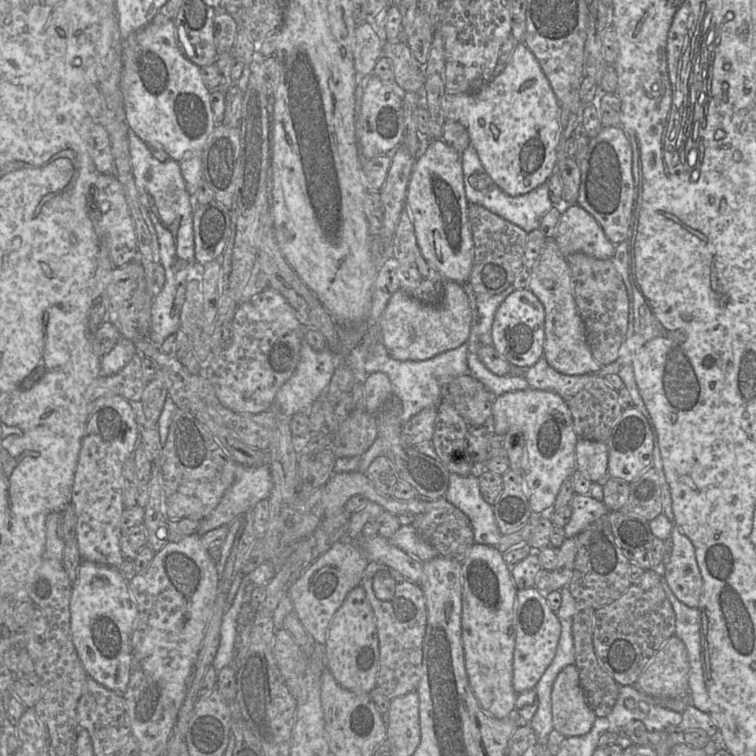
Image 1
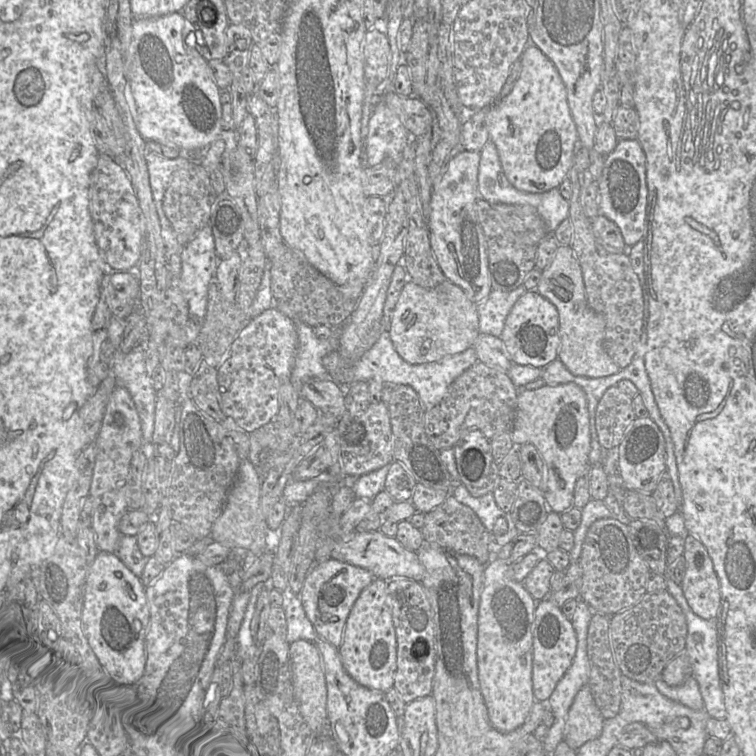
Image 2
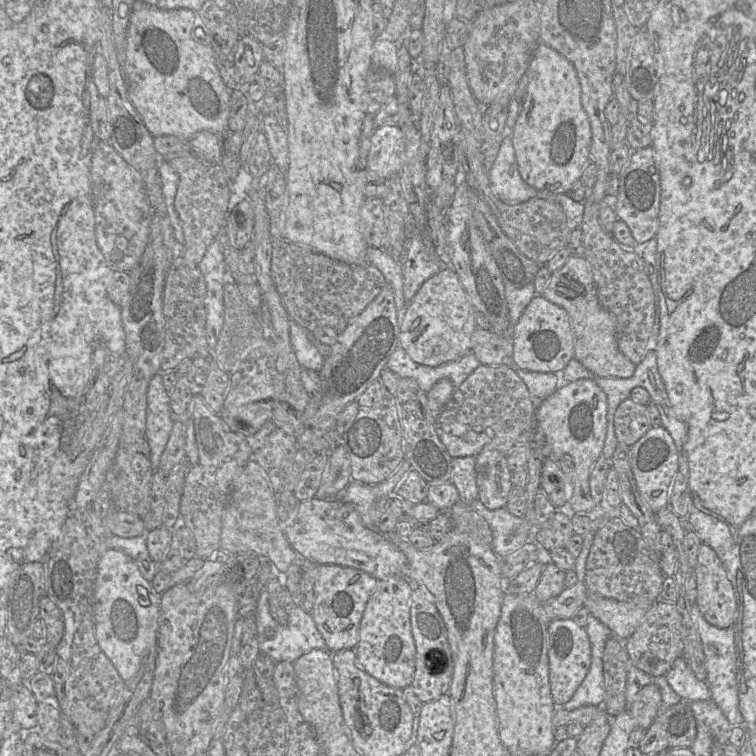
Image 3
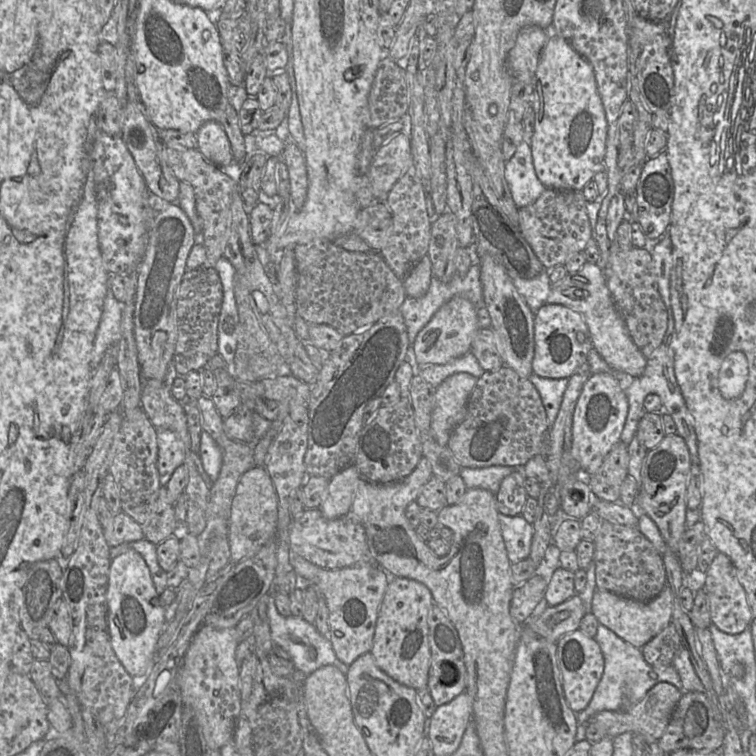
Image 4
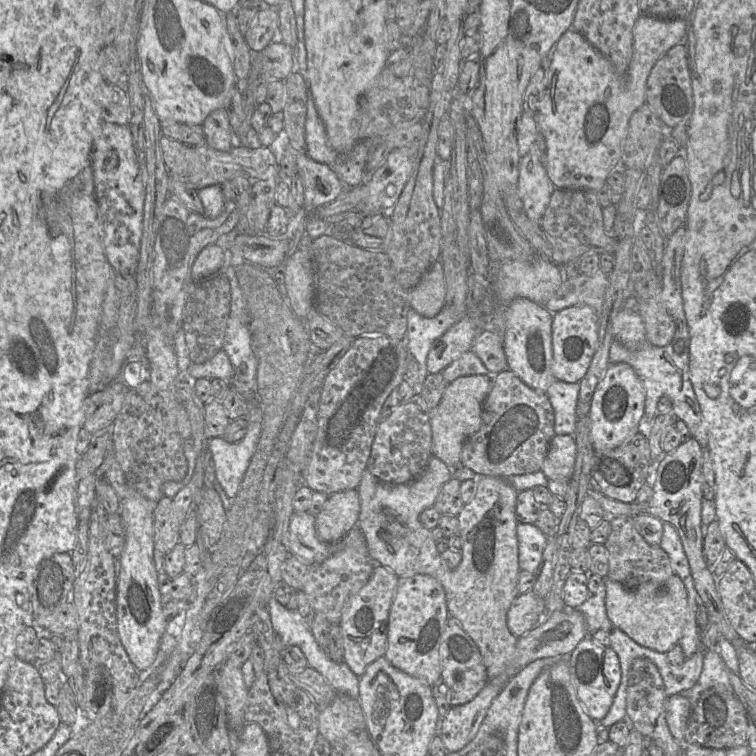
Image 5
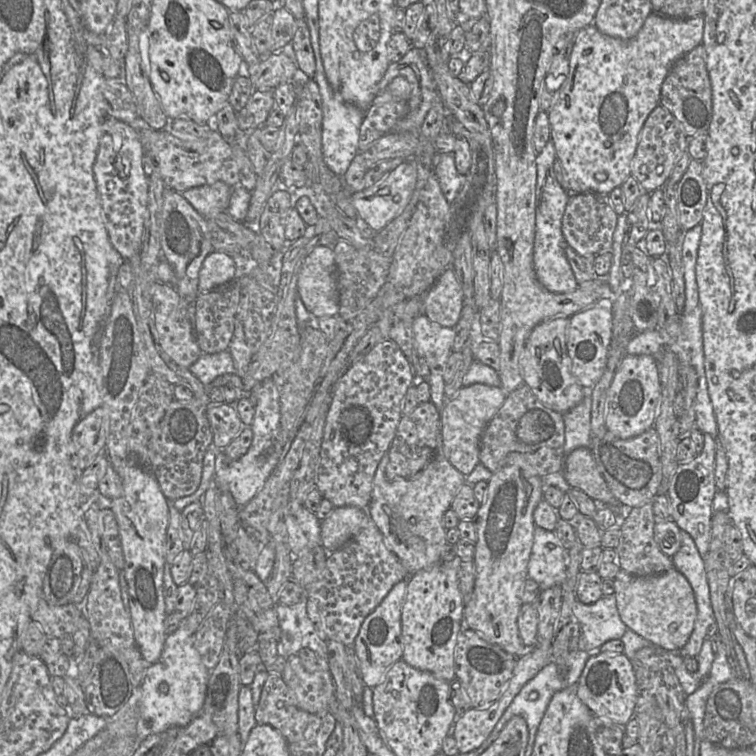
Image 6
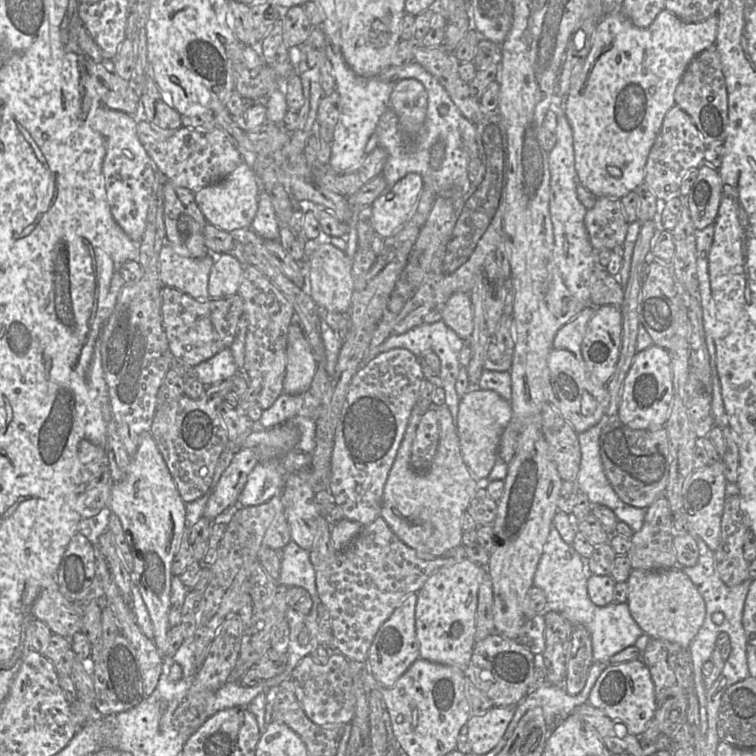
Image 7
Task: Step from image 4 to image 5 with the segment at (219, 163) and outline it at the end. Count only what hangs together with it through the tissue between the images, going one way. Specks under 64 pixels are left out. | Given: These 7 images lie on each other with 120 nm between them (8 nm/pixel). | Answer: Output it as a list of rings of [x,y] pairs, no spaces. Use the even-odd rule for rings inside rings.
[[[224,108],[210,113],[202,128],[205,135],[205,144],[218,151],[229,151],[234,146],[237,136],[231,129],[228,114]]]

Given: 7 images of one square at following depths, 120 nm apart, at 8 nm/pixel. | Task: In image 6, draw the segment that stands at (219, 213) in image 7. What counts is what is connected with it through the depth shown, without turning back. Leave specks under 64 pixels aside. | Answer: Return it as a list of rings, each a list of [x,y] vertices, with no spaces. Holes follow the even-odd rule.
[[[224,182],[194,187],[182,192],[182,196],[206,219],[227,211],[232,187]]]

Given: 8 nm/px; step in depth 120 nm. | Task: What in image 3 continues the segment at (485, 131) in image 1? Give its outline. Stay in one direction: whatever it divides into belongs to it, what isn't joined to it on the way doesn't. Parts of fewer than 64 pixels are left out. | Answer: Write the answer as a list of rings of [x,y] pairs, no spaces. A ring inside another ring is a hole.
[[[540,42],[532,53],[526,77],[525,96],[509,133],[519,174],[539,191],[566,194],[590,160],[591,128],[581,104],[576,70],[559,52]]]

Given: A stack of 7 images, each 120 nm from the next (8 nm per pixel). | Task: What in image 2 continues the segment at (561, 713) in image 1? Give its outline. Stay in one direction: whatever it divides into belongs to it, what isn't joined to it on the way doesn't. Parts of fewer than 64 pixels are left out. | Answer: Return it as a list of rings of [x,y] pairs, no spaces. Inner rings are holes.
[[[588,685],[583,686],[566,718],[564,738],[567,744],[577,750],[588,741],[597,739],[602,733],[604,720]]]

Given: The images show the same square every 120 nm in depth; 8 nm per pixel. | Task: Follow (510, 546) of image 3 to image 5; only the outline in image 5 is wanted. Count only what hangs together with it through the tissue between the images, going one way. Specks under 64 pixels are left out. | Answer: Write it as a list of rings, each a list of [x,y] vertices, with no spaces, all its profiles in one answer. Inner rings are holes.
[[[518,523],[518,560],[521,570],[536,574],[542,564],[548,537],[533,524]]]

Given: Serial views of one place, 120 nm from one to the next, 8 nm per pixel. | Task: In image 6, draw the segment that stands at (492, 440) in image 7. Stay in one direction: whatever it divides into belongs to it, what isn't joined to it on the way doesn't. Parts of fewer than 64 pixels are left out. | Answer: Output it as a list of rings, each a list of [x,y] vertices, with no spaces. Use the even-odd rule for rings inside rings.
[[[475,383],[463,386],[447,399],[440,410],[440,449],[445,458],[463,475],[469,475],[480,463],[480,440],[482,434],[503,405],[506,395],[501,387]]]

